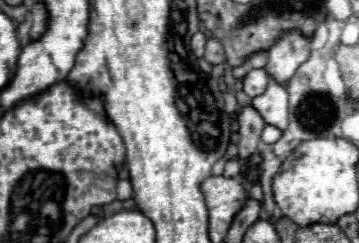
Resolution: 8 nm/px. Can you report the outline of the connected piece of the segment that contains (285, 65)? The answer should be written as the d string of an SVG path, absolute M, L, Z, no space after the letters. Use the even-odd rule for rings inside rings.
M290 32L268 50L268 62L264 68L278 84L286 84L298 66L306 62L310 48L312 40L306 40L300 32Z

